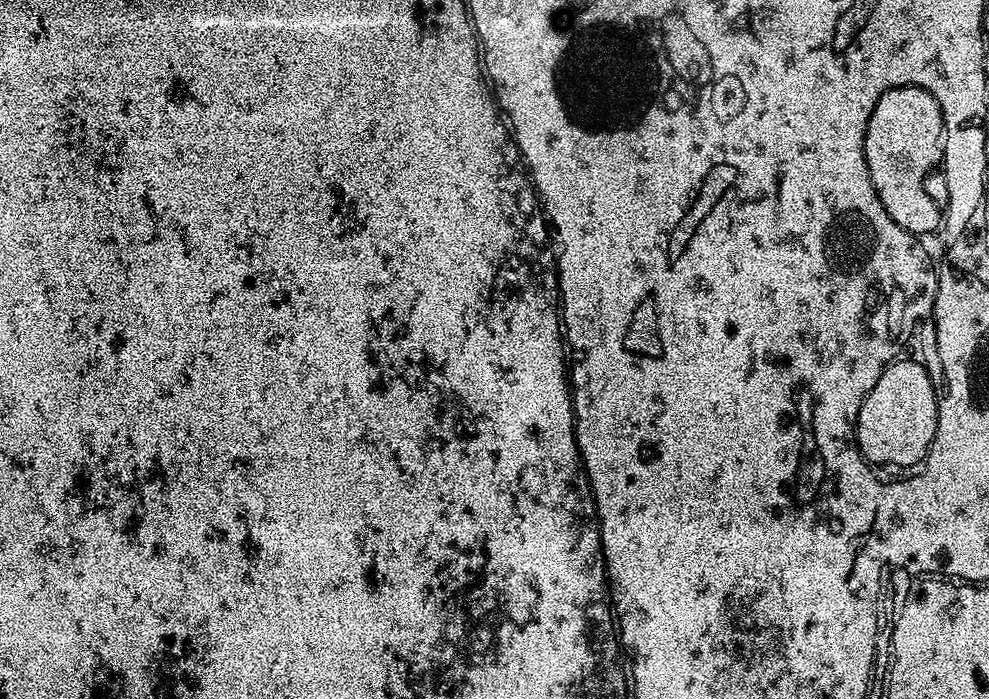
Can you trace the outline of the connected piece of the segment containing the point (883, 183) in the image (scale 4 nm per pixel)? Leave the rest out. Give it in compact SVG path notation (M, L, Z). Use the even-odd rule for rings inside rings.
M892 88L882 94L868 123L868 133L864 139L864 157L868 163L872 185L883 207L888 204L888 200L892 200L892 204L924 204L924 208L928 208L928 216L916 216L916 212L904 212L904 216L895 216L894 222L898 222L902 230L911 232L917 238L924 238L927 232L934 231L939 224L941 227L941 205L924 189L924 179L944 160L944 115L940 103L925 88Z

